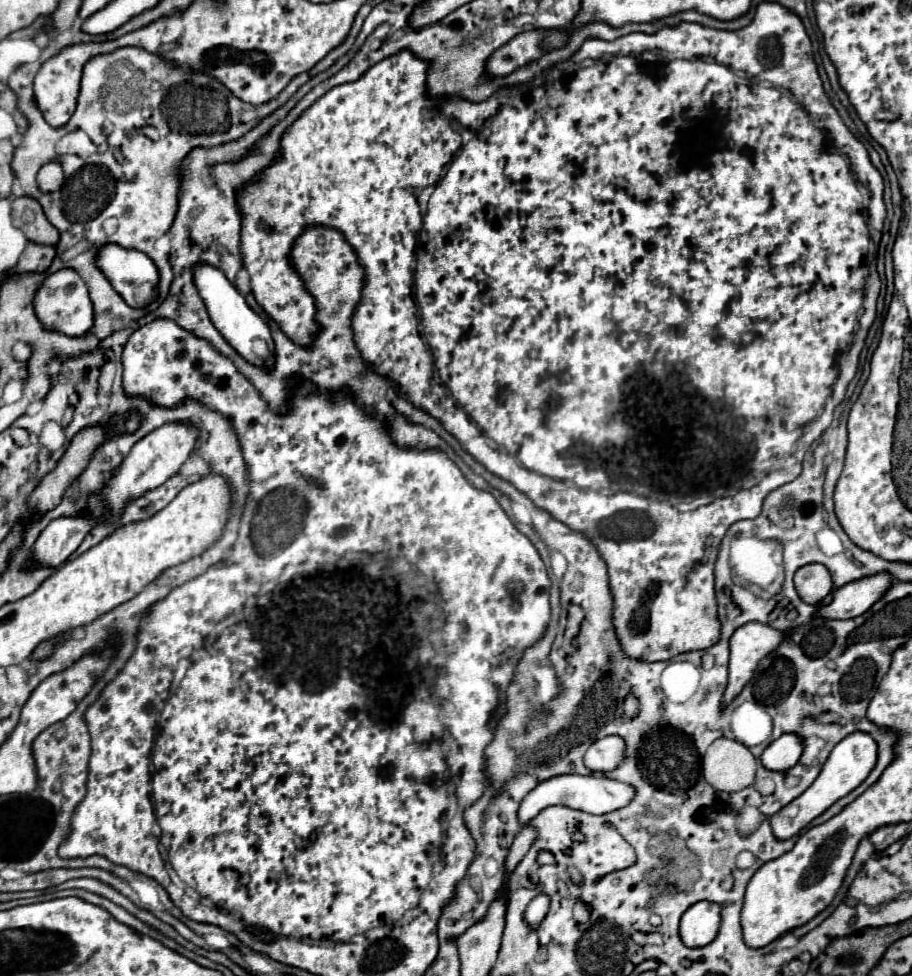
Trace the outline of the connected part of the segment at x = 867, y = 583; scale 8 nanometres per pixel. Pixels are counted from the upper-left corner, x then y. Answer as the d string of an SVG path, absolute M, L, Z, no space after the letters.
M875 574L869 578L861 578L855 582L849 582L847 586L833 592L831 604L819 606L815 616L821 618L857 618L859 614L867 612L893 584L893 578L889 574Z

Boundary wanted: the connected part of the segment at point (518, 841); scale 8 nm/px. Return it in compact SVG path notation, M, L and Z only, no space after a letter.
M527 824L527 826L521 828L521 832L517 834L513 846L509 848L509 856L507 856L507 870L513 870L513 868L521 862L521 858L529 852L531 844L535 842L535 838L537 838L537 830L535 830L531 824Z

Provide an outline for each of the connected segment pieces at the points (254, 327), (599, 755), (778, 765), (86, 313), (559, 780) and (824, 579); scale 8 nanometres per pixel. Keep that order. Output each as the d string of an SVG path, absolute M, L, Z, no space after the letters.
M195 264L191 268L193 272L193 282L195 288L199 292L199 296L205 302L205 308L209 312L209 318L213 322L213 326L221 332L221 336L251 364L257 366L273 366L273 338L271 338L271 330L267 326L267 322L253 312L245 298L241 296L241 292L225 278L225 274L211 266L211 264Z
M607 736L589 746L585 752L585 766L591 772L611 772L623 762L625 742L619 736Z
M783 734L765 748L765 752L761 754L761 764L767 770L785 772L799 762L801 752L803 752L801 738L795 734Z
M57 270L49 274L35 294L35 314L47 330L59 330L67 336L83 336L93 326L93 306L79 274L75 274L75 270Z
M565 774L565 776L555 776L545 782L541 782L537 788L533 788L525 800L521 802L519 808L519 822L527 824L527 820L533 820L543 808L553 806L553 804L563 804L587 814L607 814L613 810L619 810L627 806L635 796L635 788L631 784L607 778L607 776L579 776L579 774Z
M807 564L795 572L795 590L807 604L819 604L831 590L833 582L823 564Z

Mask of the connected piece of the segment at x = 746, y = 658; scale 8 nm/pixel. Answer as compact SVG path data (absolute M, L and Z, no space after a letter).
M747 622L733 632L729 640L729 684L721 698L723 704L729 704L743 690L743 686L751 680L761 658L775 652L783 638L787 638L787 634L789 632L777 630L761 622Z

